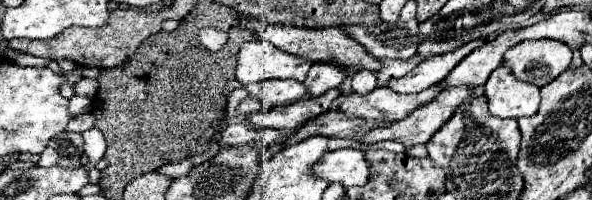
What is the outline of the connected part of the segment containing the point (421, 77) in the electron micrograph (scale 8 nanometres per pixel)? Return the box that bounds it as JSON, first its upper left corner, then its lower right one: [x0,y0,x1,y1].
[388,39,484,93]

